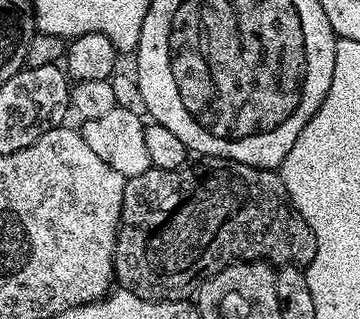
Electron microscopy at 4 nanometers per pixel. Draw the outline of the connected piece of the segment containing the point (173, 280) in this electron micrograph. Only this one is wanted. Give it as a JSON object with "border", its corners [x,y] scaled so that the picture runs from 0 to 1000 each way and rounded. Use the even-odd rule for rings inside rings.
{"border":[[[578,495],[556,511],[567,514],[525,511],[508,527],[486,527],[483,533],[417,524],[394,545],[347,561],[344,605],[339,608],[339,671],[333,674],[333,737],[322,743],[322,793],[311,812],[319,887],[342,912],[369,915],[383,934],[397,940],[428,940],[436,947],[522,940],[567,881],[581,878],[594,859],[606,859],[639,824],[728,815],[758,834],[786,834],[792,828],[844,834],[878,803],[878,740],[839,683],[831,658],[814,646],[775,536],[750,527],[708,527],[706,520],[683,520],[672,508],[614,502],[608,495]]]}

